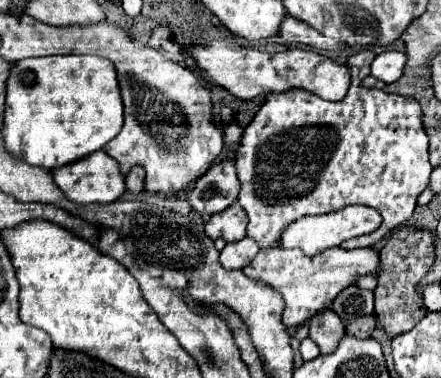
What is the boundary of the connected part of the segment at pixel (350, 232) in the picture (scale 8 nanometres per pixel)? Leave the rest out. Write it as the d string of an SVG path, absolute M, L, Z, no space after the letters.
M350 205L350 207L344 207L344 211L338 211L338 213L304 217L304 219L298 219L296 223L290 223L288 227L284 227L278 247L280 249L298 247L306 255L318 255L320 251L326 251L330 247L340 247L340 243L350 239L350 237L372 233L374 229L380 227L380 223L382 223L382 217L376 209L370 209L368 205Z

